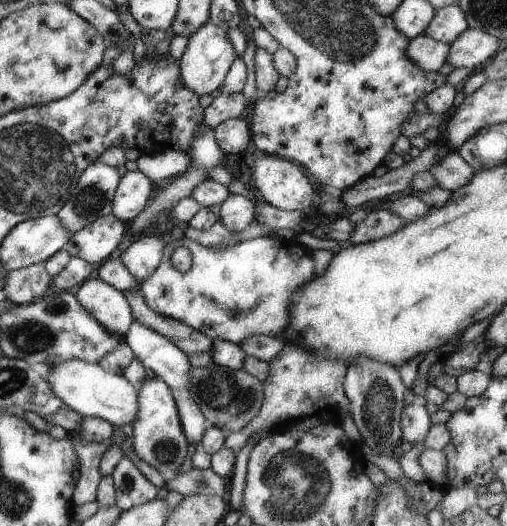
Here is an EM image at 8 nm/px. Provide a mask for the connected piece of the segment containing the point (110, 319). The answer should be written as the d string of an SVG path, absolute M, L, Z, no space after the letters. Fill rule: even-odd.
M89 278L82 283L75 297L98 323L126 338L133 316L130 303L122 291L102 279Z

